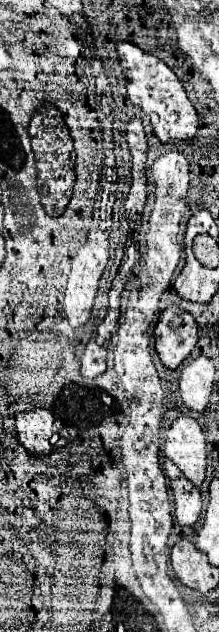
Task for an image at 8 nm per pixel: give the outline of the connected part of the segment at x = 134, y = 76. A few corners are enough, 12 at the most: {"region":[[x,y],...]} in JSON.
{"region":[[130,41],[116,53],[128,97],[162,143],[192,139],[198,115],[164,61]]}

